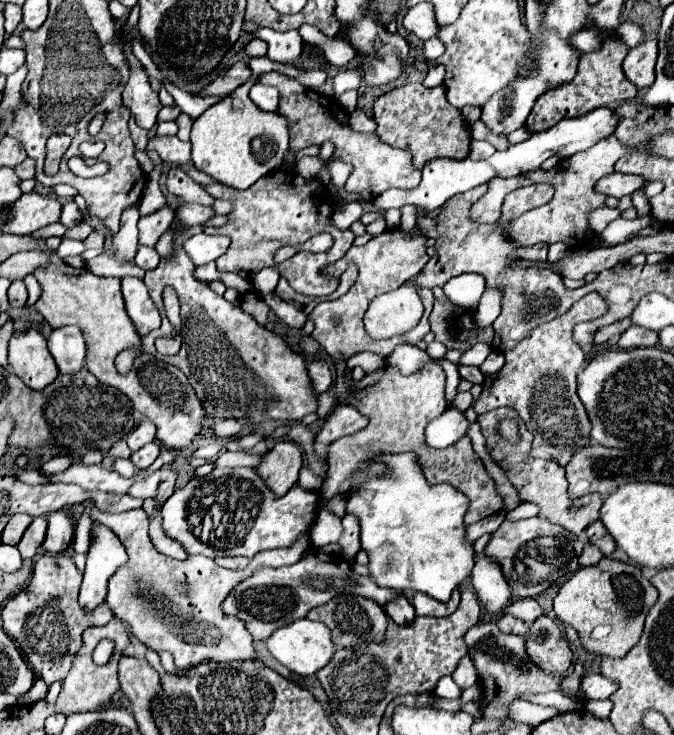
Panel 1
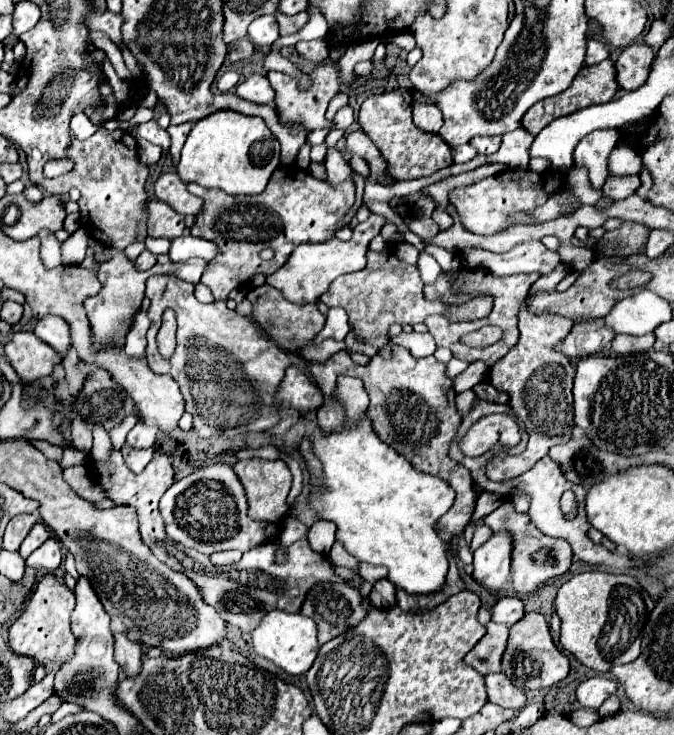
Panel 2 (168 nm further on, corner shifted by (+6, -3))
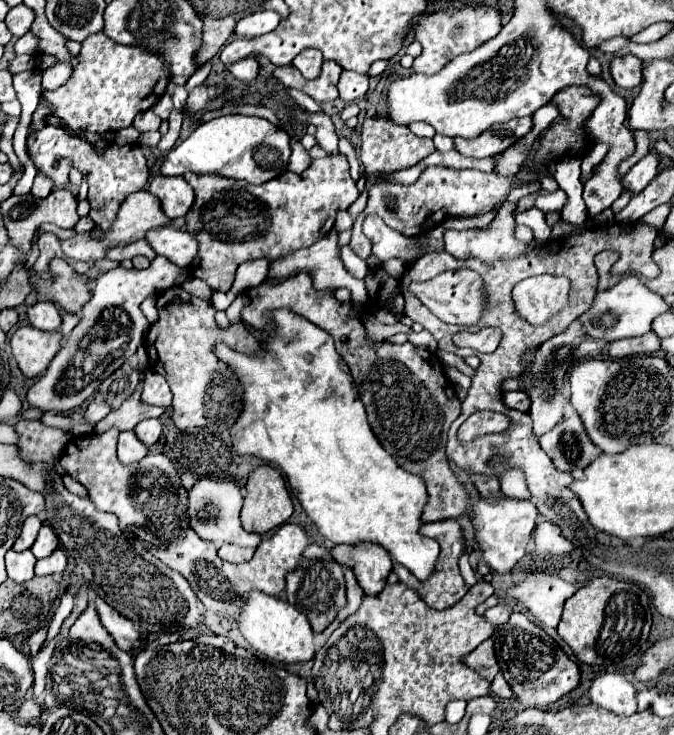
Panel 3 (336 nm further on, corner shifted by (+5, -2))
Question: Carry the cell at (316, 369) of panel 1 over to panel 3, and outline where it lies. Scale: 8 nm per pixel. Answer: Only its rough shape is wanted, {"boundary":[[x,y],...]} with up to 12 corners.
{"boundary":[[273,311],[235,451],[279,465],[329,541],[427,581],[423,477],[373,435],[331,335]]}

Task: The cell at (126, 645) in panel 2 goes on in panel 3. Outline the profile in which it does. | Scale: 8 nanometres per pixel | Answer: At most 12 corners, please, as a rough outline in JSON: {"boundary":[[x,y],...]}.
{"boundary":[[97,597],[101,623],[117,647],[133,653],[139,631]]}

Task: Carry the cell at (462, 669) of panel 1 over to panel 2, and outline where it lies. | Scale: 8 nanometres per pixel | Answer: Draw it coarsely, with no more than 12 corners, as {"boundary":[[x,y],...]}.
{"boundary":[[488,622],[466,656],[480,674],[500,672],[508,626]]}

